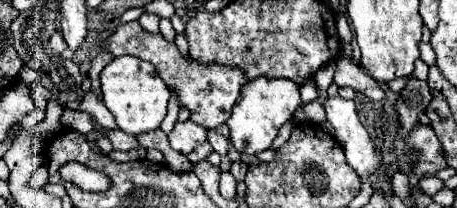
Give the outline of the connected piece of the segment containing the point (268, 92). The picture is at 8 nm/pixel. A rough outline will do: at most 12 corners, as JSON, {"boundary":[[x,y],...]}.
{"boundary":[[253,80],[227,120],[237,152],[271,146],[299,106],[289,80]]}

